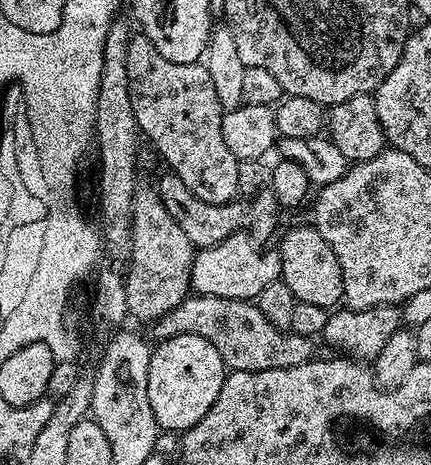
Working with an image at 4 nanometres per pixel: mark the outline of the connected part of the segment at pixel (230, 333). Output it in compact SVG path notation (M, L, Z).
M192 294L157 321L149 323L149 339L161 342L176 335L198 335L217 348L229 371L270 371L297 367L313 359L313 339L307 334L280 330L258 309L255 301L209 294Z

